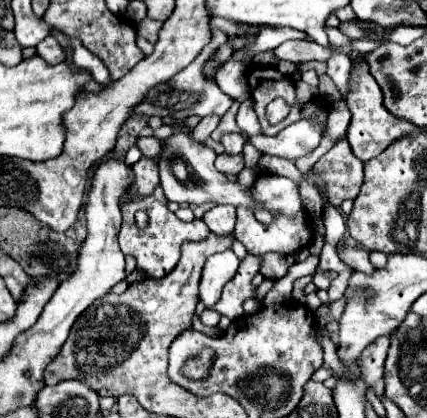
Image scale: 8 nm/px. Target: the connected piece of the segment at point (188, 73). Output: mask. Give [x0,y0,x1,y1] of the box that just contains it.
[134,50,234,118]

